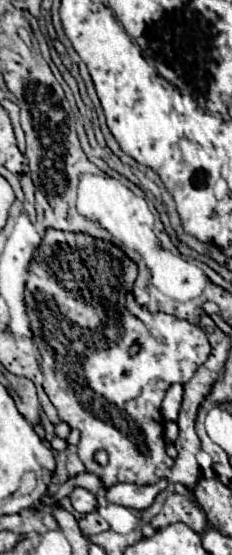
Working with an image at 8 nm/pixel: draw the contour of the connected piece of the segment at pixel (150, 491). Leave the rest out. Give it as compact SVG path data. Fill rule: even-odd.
M162 479L154 485L144 485L144 487L122 483L122 485L114 485L114 489L108 489L106 499L108 499L108 503L116 503L122 507L132 507L132 509L144 511L144 509L152 507L154 499L164 489L166 489L166 479Z

